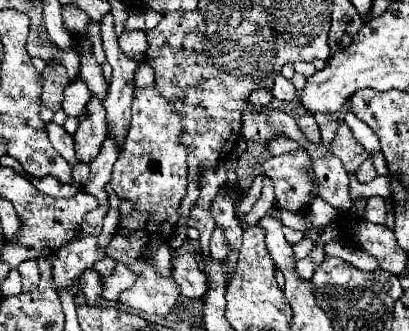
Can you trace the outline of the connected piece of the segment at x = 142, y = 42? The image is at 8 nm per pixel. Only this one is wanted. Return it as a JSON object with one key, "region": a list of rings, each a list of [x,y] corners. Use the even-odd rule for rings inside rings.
{"region":[[[124,31],[120,35],[118,43],[120,43],[120,49],[128,57],[132,57],[136,61],[142,61],[146,57],[144,53],[148,49],[148,43],[146,43],[146,33],[144,31]]]}

